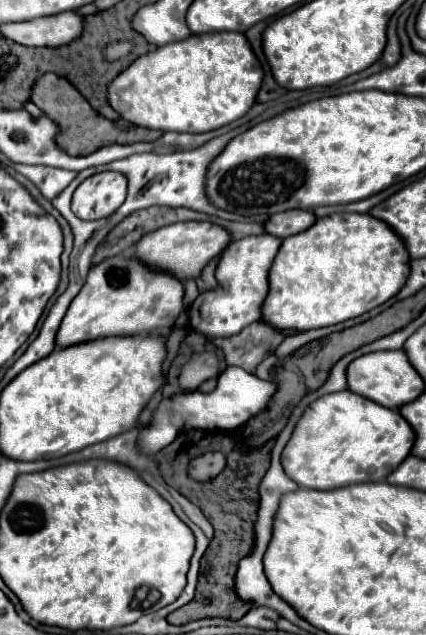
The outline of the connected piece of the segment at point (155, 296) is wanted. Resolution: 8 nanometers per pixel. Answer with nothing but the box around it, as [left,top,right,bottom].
[56,253,184,349]

